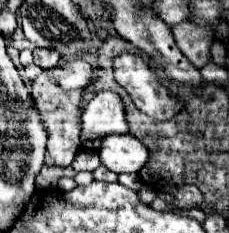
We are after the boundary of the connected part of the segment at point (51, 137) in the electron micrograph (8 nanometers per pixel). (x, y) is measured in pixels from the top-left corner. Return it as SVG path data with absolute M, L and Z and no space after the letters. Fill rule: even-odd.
M42 73L38 79L34 79L30 95L34 99L36 111L40 113L40 121L48 133L46 165L60 165L60 167L70 165L80 149L80 123L76 121L76 117L78 117L78 107L82 103L82 89L64 91L46 73Z

